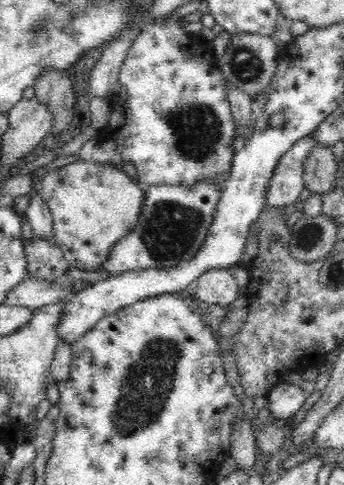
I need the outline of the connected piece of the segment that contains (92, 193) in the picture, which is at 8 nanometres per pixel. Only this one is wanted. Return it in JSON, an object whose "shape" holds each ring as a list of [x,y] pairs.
{"shape":[[[76,161],[51,171],[41,178],[34,188],[49,204],[54,223],[54,243],[62,249],[64,259],[70,268],[76,267],[84,271],[100,271],[108,259],[112,244],[128,236],[140,218],[144,206],[144,186],[136,184],[124,170],[113,163],[93,161]]]}

